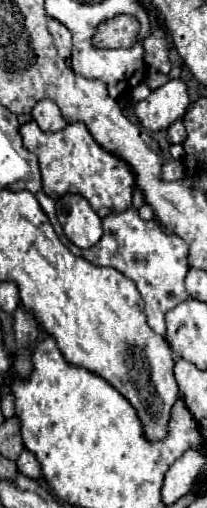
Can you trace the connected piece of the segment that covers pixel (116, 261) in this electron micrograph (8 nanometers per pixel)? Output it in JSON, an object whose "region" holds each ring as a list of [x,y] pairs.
{"region":[[[134,208],[104,216],[102,224],[104,236],[100,238],[98,244],[94,244],[92,262],[96,266],[112,266],[136,284],[138,292],[146,302],[146,316],[150,328],[164,336],[166,334],[164,314],[190,298],[190,294],[184,288],[184,278],[186,272],[190,270],[186,260],[188,244],[176,234],[166,234],[156,220],[150,222],[142,220],[138,216],[138,210]]]}

